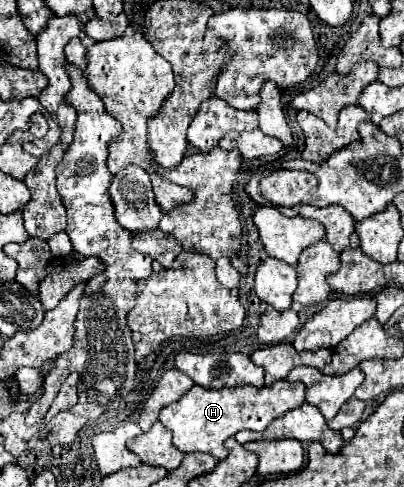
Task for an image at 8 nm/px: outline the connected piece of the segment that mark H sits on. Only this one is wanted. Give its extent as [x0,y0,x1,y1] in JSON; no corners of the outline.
[160,380,304,460]

